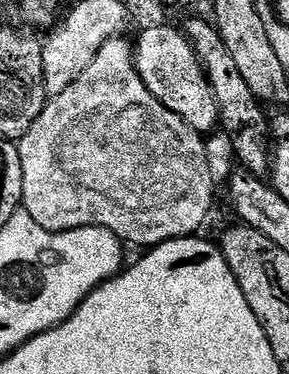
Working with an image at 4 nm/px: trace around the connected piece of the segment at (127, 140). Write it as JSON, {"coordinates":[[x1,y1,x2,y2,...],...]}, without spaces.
{"coordinates":[[125,38,108,40,99,50,99,54,95,54,93,61,85,67,83,74,79,74,79,78,75,78,75,82,67,86,63,94,52,97,46,103,39,118,35,118,32,126,26,130,24,136,20,137,19,147,23,166,23,194,21,195,23,210,31,214,31,218,35,218,35,222,39,222,43,230,66,232,76,228,106,228,116,234,126,245,142,244,142,249,148,250,168,240,184,240,186,236,200,233,200,228,204,226,205,219,213,208,215,186,211,182,211,170,207,170,207,152,202,133,195,131,187,122,183,122,179,114,167,110,167,106,163,106,163,102,159,102,159,98,155,98,155,94,147,90,143,78,139,78,137,73,134,45,130,41,128,44]]}

